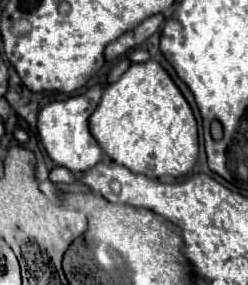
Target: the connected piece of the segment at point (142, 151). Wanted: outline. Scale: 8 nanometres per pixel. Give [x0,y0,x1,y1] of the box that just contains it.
[89,61,199,177]

